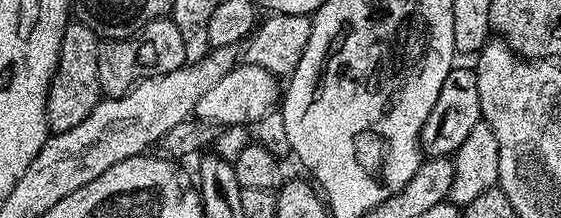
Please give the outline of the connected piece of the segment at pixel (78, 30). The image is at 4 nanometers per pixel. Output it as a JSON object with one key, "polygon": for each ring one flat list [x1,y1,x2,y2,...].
{"polygon":[[72,20,64,29,62,48,58,56,56,71,48,89,46,100,46,120,52,134,70,132,77,124,82,124,90,112,102,101,98,84,98,48,101,39,86,24]]}

